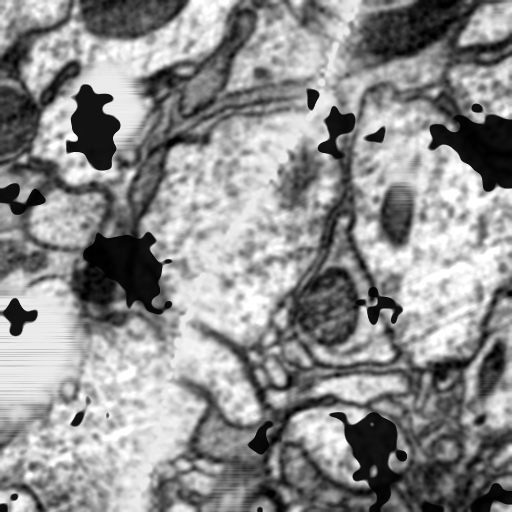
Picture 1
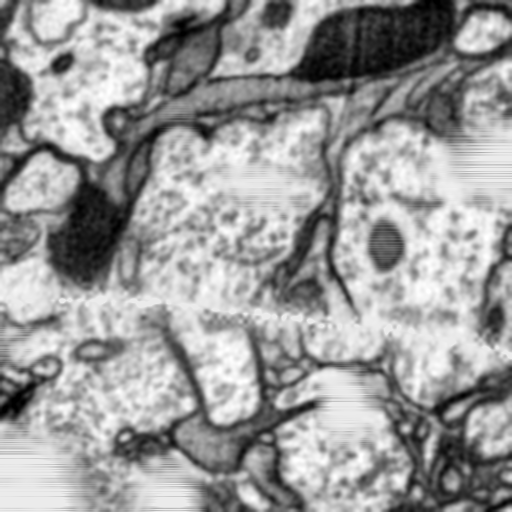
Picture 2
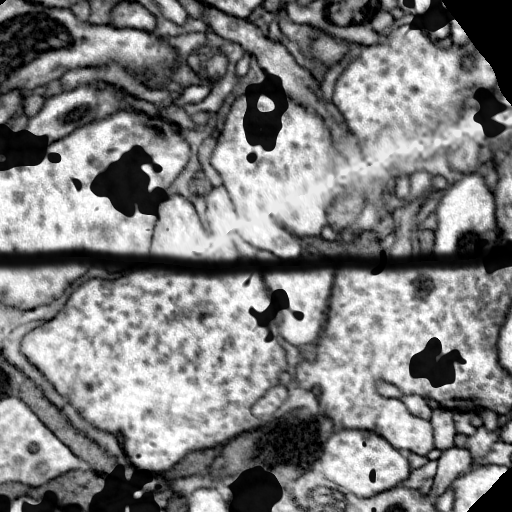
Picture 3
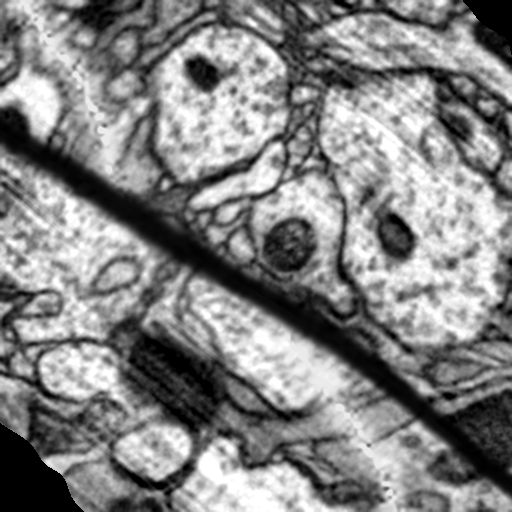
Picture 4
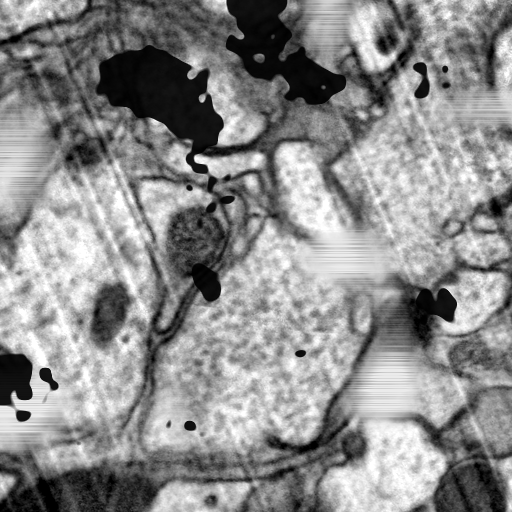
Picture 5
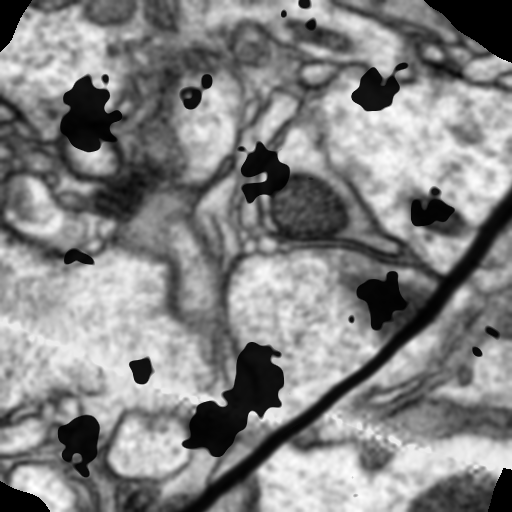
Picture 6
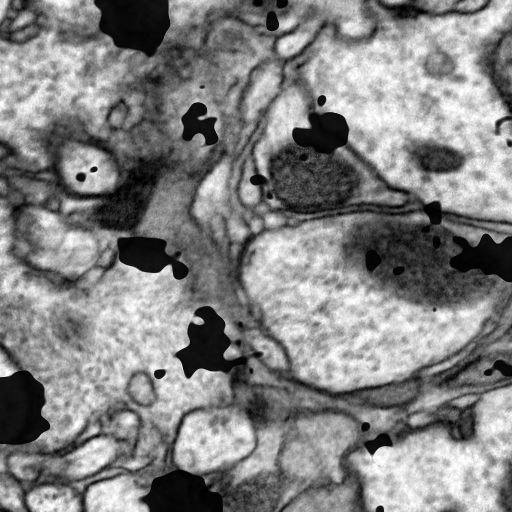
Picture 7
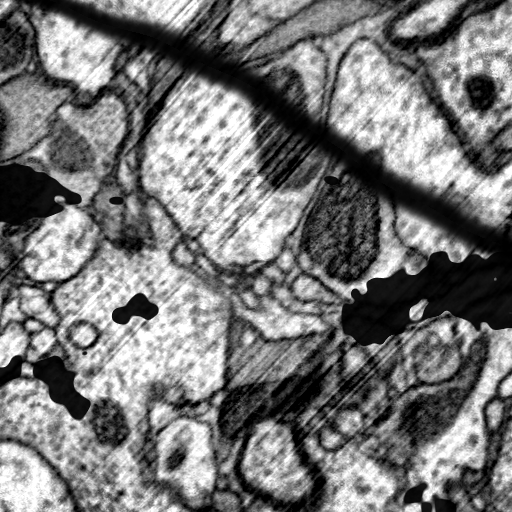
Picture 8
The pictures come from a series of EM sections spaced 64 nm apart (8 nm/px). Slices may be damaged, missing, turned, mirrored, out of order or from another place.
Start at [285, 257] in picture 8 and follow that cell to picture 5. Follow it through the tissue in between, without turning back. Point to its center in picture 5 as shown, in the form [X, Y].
[240, 243]

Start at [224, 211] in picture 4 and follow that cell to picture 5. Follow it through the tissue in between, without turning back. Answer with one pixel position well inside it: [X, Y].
[250, 181]

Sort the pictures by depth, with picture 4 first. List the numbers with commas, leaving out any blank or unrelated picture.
4, 2, 3, 5, 1, 6, 7, 8

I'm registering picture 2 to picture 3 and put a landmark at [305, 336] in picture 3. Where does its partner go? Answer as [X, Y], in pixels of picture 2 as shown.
[175, 328]

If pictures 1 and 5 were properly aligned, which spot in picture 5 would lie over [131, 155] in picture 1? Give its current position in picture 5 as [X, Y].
[350, 440]

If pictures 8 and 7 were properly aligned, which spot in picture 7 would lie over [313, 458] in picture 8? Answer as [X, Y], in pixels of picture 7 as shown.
[97, 128]

